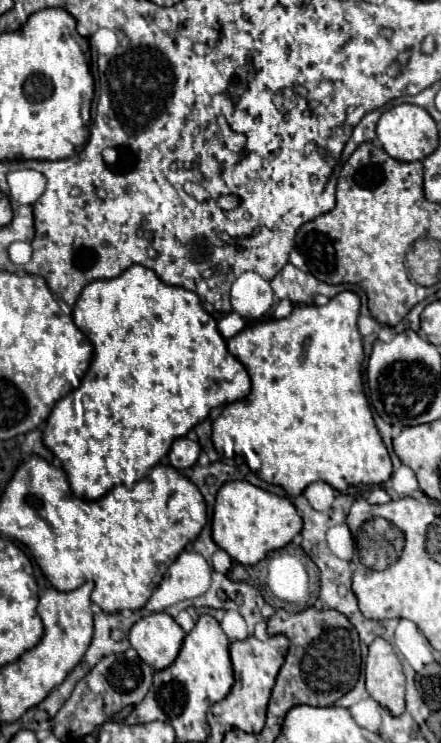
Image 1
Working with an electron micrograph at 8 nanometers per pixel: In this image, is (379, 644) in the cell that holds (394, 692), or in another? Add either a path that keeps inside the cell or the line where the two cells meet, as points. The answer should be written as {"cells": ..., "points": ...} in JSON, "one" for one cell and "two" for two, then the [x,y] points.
{"cells":"one","points":[[392,690]]}

